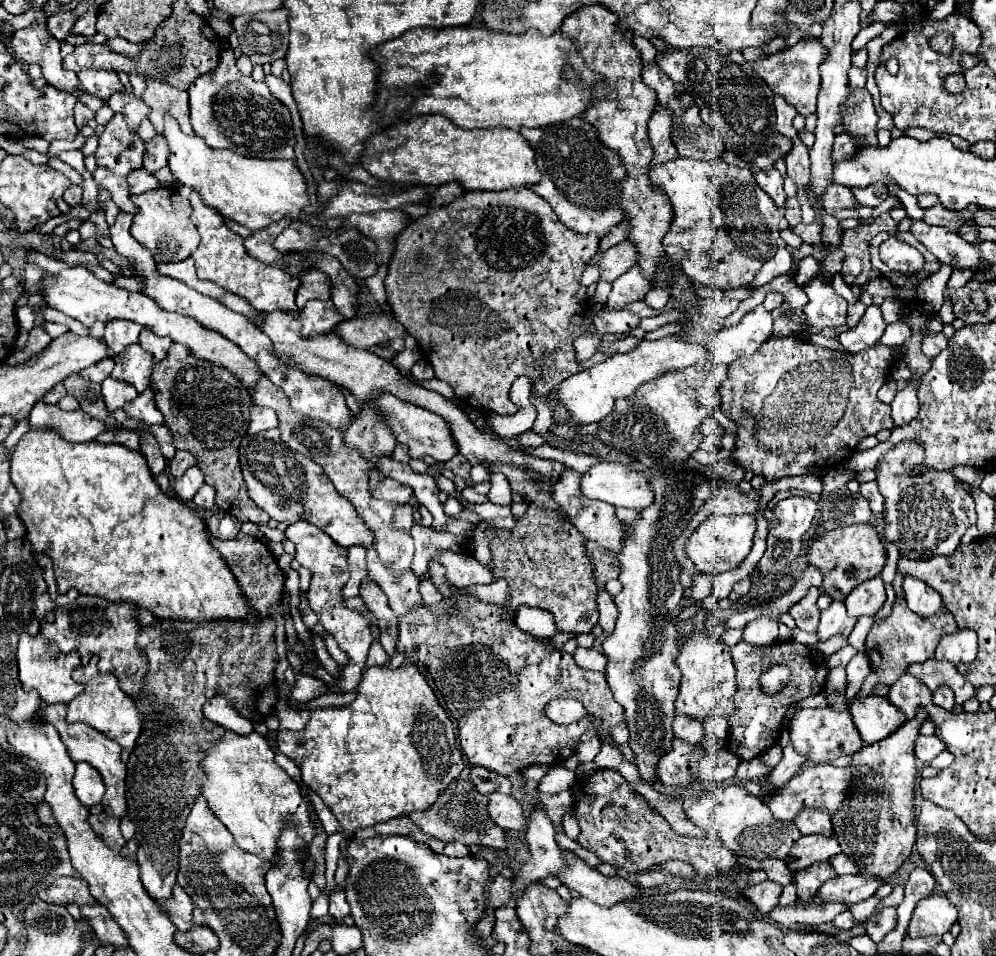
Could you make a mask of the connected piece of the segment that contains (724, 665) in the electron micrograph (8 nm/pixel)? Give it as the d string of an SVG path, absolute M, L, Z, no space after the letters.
M694 636L690 638L682 648L676 658L676 664L682 672L682 682L680 682L680 694L676 698L676 712L682 712L686 716L694 718L708 718L714 714L728 716L734 710L734 692L736 692L736 670L732 664L732 654L730 648L714 636Z

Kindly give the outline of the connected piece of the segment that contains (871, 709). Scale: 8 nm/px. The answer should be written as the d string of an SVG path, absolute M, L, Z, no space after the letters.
M864 696L854 698L850 704L850 714L854 726L858 728L862 740L866 744L874 744L890 736L896 728L904 724L904 714L896 710L884 696Z

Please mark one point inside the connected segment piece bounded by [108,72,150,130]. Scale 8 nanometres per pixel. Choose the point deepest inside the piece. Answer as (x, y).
(125, 101)

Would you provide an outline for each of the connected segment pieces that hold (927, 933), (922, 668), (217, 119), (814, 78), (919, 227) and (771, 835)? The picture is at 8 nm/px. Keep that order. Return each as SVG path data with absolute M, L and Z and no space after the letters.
M928 896L920 900L912 912L907 935L911 938L942 937L956 922L958 910L944 896Z
M932 658L924 664L910 664L906 672L922 680L932 692L940 686L950 684L950 688L956 694L956 704L964 704L966 700L976 696L976 690L964 680L964 676L956 670L956 666L950 666L950 662L938 662Z
M228 48L226 52L222 52L220 56L220 62L218 66L204 74L204 76L198 76L190 88L188 88L188 94L190 94L190 122L192 122L192 128L196 134L200 134L208 146L212 148L230 148L230 150L236 150L238 154L244 154L244 156L256 156L256 158L290 158L294 160L294 130L292 130L292 118L290 118L290 112L288 108L278 102L268 86L264 82L254 82L252 76L244 76L238 66L236 66L236 58L234 58L234 52Z
M812 38L808 44L798 42L790 48L780 50L778 54L766 56L762 62L754 64L756 74L770 86L770 90L778 96L782 96L788 104L792 104L798 114L808 116L816 112L816 96L820 90L820 74L818 74L818 64L824 60L824 48L822 44Z
M914 220L910 232L940 260L940 264L952 264L954 268L970 268L974 272L980 268L978 246L968 244L960 234L928 226L922 220Z
M742 786L716 788L714 792L706 794L704 798L688 806L686 816L702 830L714 832L722 840L722 844L734 854L754 860L766 858L784 860L794 842L802 836L796 826L784 826L784 822L776 822L776 818L772 818L770 814L770 808L766 808L760 798L750 796Z

